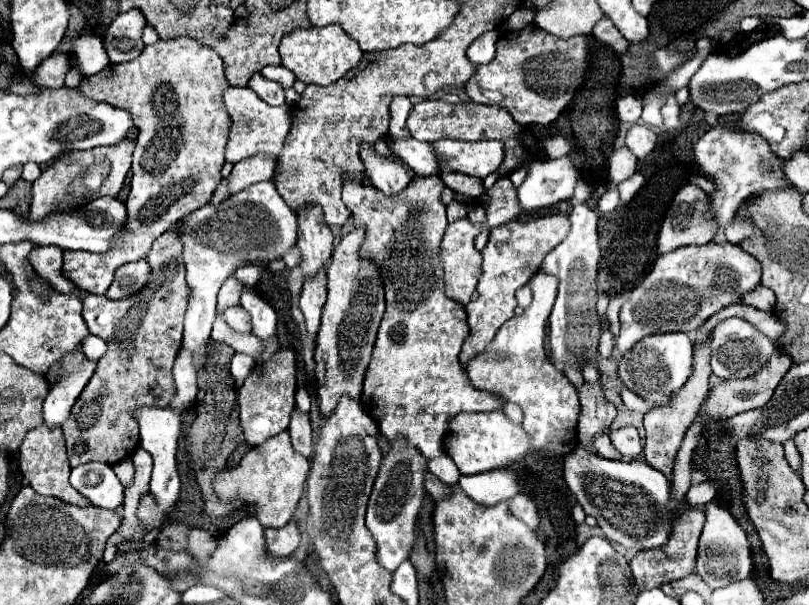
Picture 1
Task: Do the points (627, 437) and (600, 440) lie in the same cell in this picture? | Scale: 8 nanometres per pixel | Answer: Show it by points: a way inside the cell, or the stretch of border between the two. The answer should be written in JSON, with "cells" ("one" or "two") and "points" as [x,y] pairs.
{"cells":"two","points":[[609,431],[609,437],[611,443],[613,444],[613,447],[616,447],[616,450],[625,459]]}

